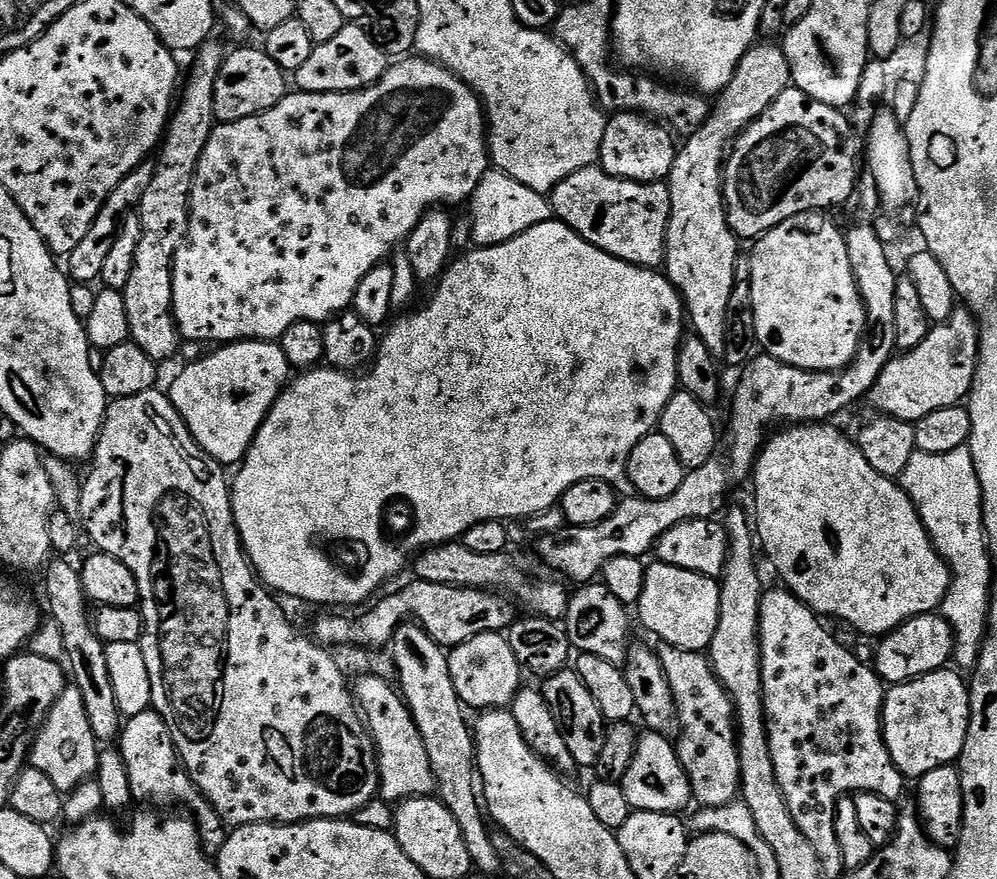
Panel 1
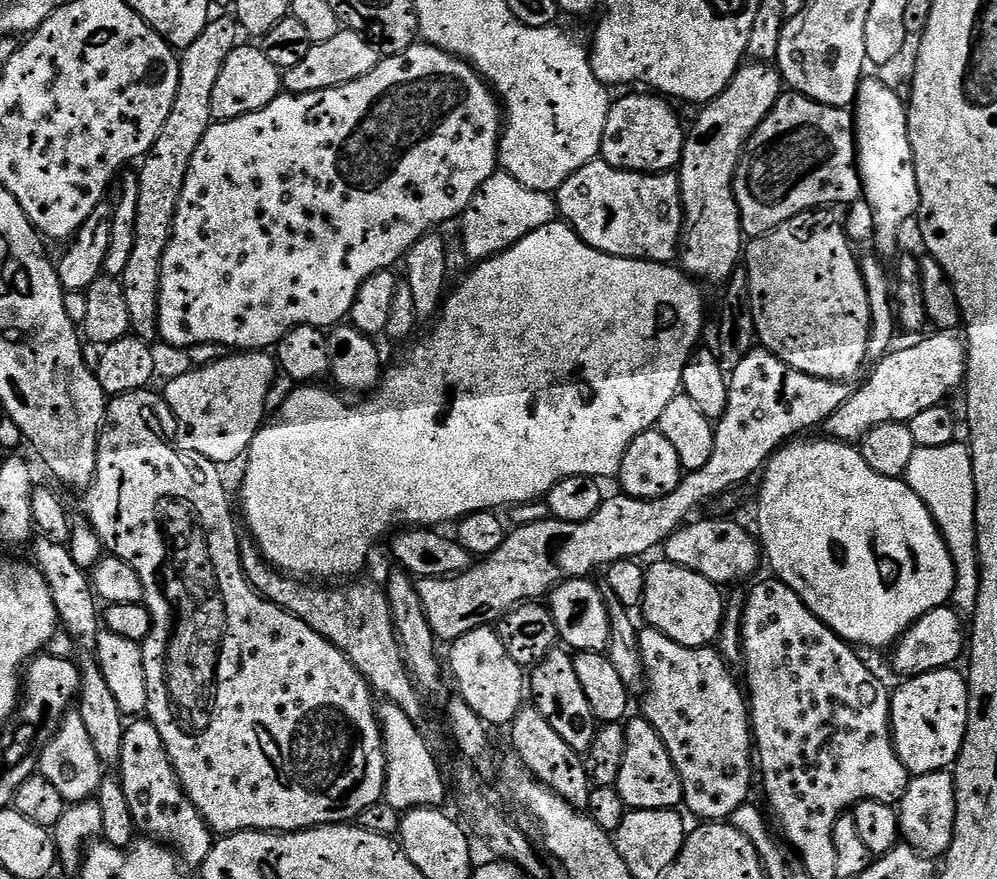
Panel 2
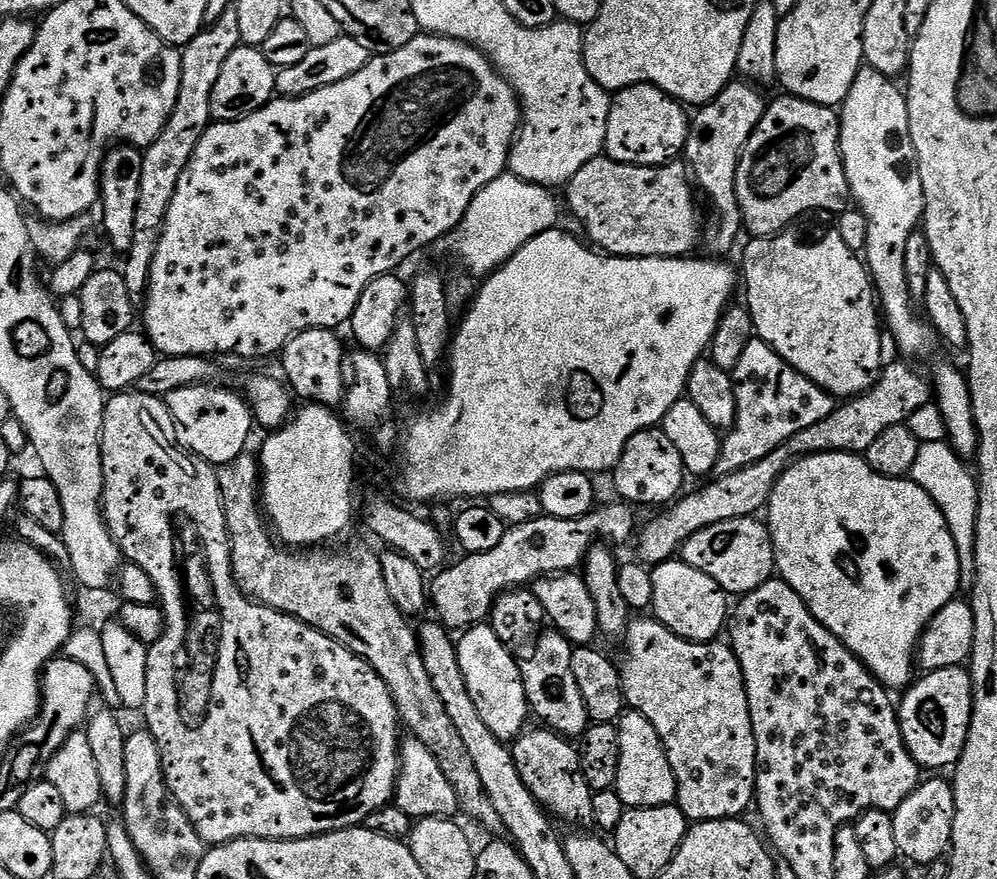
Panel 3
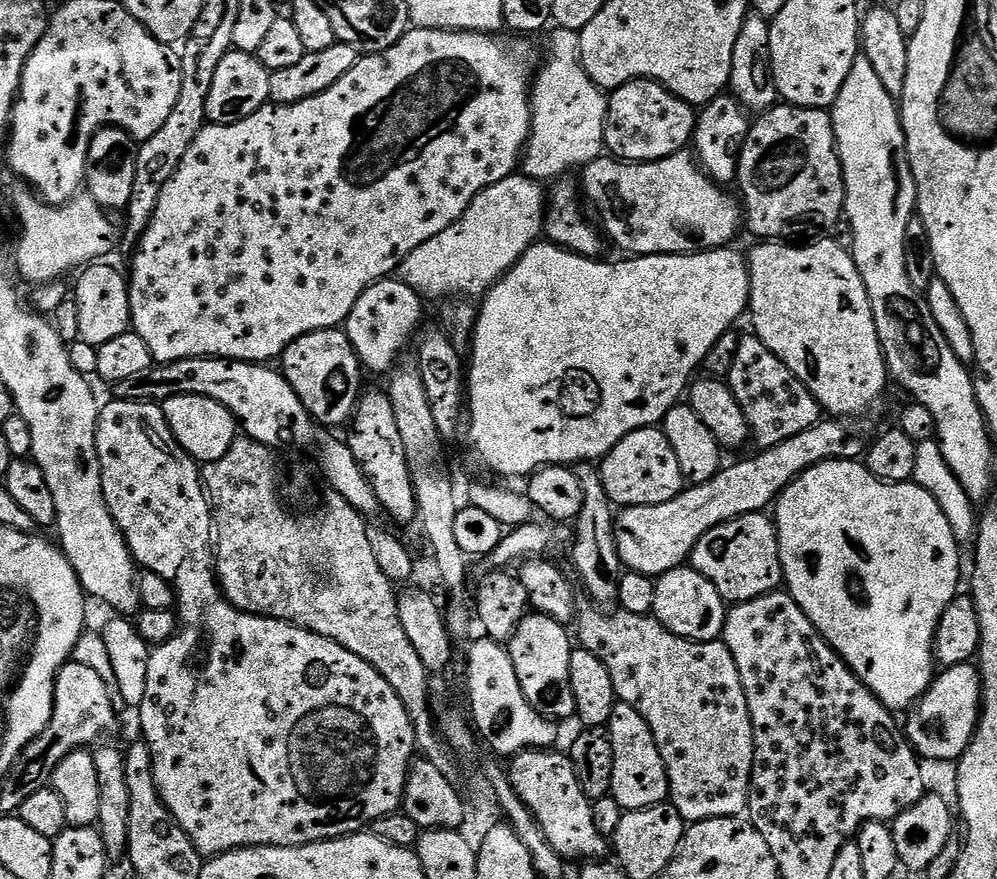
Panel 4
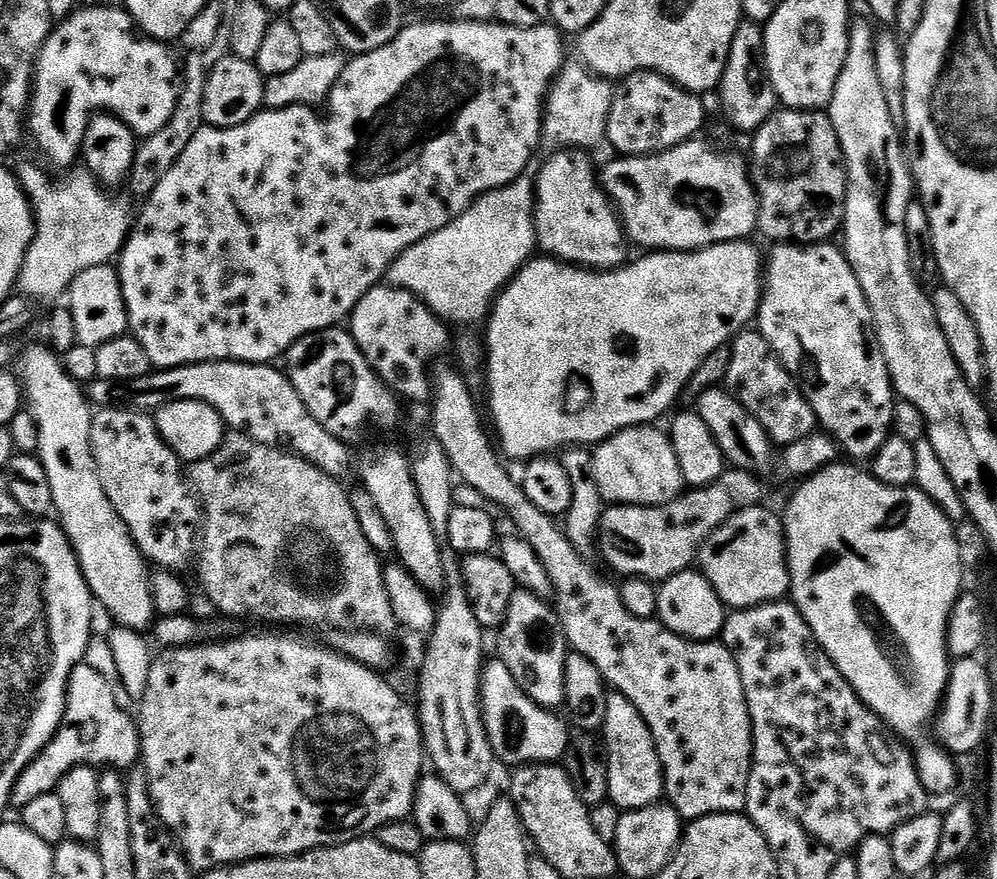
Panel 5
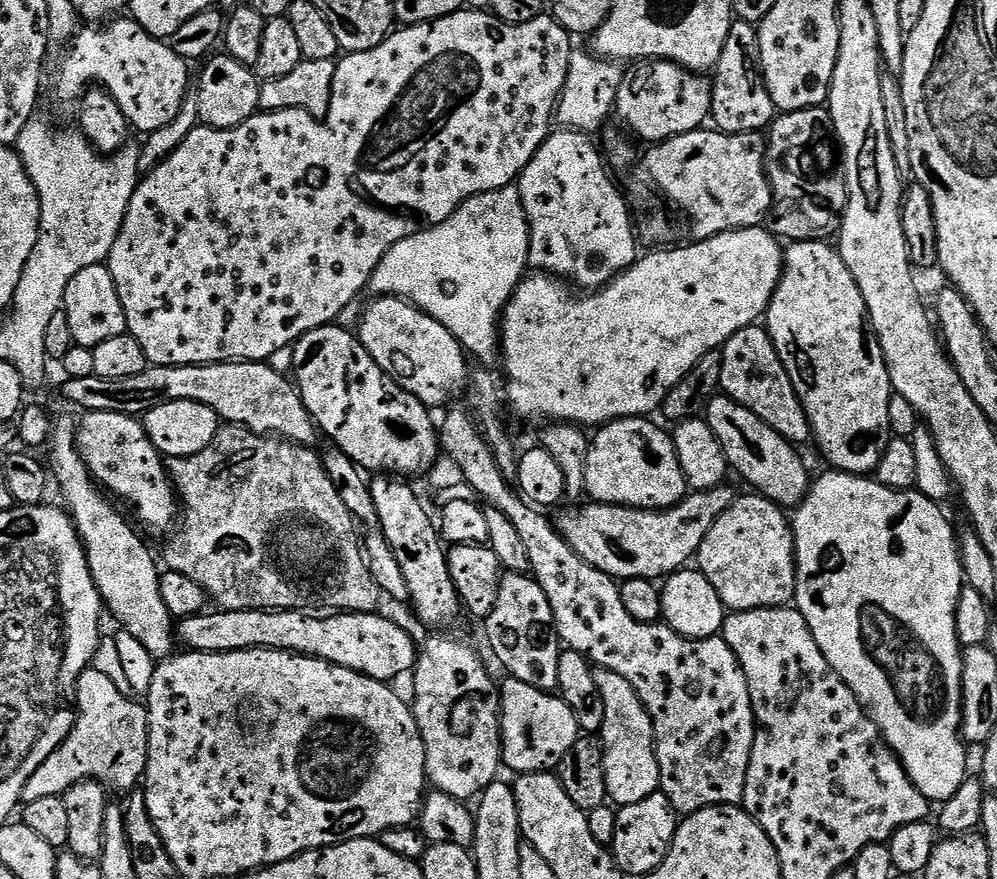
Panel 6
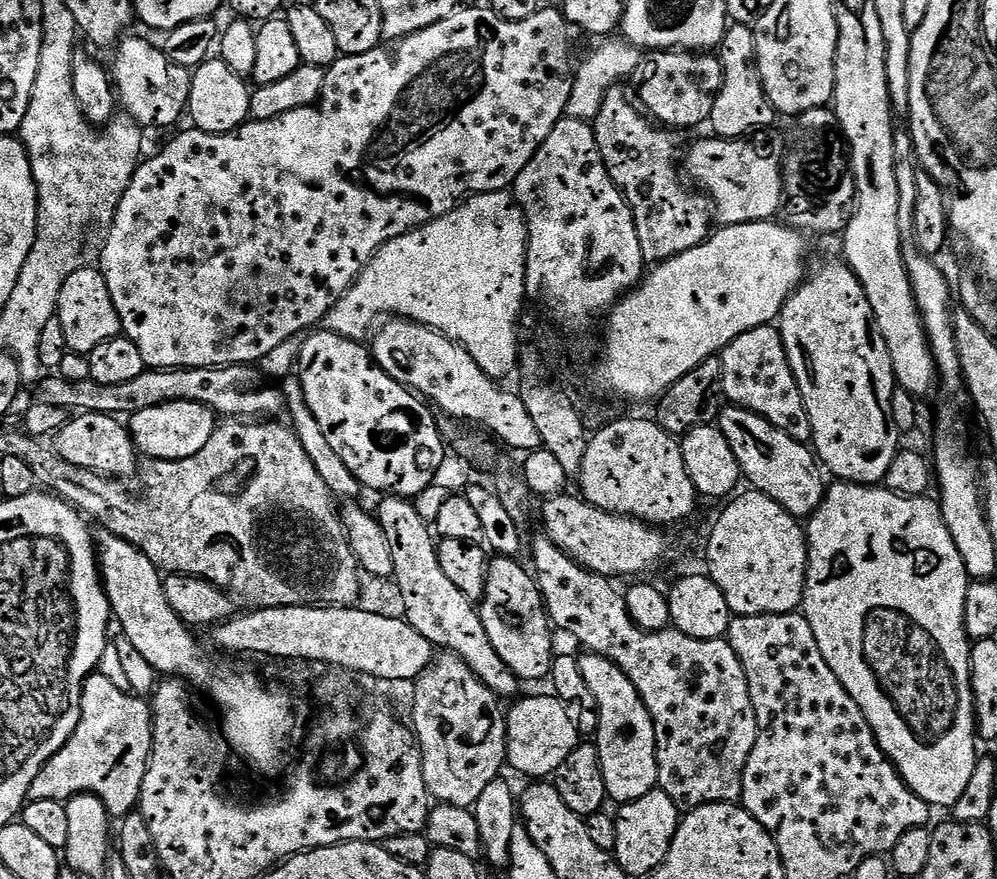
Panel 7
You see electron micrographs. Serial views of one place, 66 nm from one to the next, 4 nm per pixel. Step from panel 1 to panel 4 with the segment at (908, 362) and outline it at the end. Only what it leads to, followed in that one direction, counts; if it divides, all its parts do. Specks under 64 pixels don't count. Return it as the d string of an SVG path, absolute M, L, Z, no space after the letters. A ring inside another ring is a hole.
M821 418L810 430L802 430L802 434L794 434L794 438L786 438L786 442L773 448L757 451L753 460L721 467L710 482L685 487L683 492L661 504L621 507L614 520L621 565L629 572L662 577L691 557L702 534L739 516L764 512L767 504L775 505L784 487L806 470L827 460L856 460L862 448L848 441L848 428L844 424L847 423L840 418Z

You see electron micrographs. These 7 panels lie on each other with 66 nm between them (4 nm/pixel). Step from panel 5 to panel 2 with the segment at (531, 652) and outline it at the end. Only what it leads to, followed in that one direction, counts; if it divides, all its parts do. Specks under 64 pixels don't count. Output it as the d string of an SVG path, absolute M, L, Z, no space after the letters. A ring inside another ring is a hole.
M553 650L545 660L541 660L530 672L531 703L554 726L554 731L562 737L573 750L587 754L594 742L598 721L594 710L590 710L590 701L586 698L578 674L574 671L573 653L568 650Z

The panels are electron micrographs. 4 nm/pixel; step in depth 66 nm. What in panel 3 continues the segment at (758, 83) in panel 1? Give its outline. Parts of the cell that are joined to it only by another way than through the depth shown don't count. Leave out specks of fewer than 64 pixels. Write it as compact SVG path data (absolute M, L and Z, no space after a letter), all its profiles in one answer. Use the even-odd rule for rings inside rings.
M733 82L725 86L708 104L699 109L697 116L691 117L688 126L688 141L682 153L686 167L695 187L708 199L716 217L706 228L706 244L709 253L724 254L736 244L742 233L740 203L736 197L736 175L740 159L749 138L754 134L758 122L762 122L766 99L759 87L747 82Z

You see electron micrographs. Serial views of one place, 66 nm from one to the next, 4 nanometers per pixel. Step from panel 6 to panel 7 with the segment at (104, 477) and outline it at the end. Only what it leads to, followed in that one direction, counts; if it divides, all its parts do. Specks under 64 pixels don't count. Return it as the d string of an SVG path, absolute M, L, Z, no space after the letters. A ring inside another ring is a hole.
M97 412L73 415L68 423L55 433L54 447L68 464L94 470L99 476L131 477L138 468L138 449L132 440L131 431L126 427L125 421L124 424L122 421L123 419Z

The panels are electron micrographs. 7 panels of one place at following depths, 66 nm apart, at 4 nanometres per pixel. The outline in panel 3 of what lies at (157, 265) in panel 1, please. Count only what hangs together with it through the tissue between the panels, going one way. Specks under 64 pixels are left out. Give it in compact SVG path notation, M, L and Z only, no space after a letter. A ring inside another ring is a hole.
M231 6L217 21L201 30L196 39L183 45L180 52L182 78L178 86L178 102L174 102L174 110L162 134L158 134L158 138L154 138L154 142L143 149L142 184L138 186L138 208L134 210L134 238L130 242L130 250L123 257L122 265L126 290L133 305L143 305L147 297L150 262L154 262L154 250L158 246L166 210L170 210L170 198L174 198L178 178L182 178L182 170L186 170L202 134L213 123L210 94L214 94L214 86L222 75L222 65L239 47L238 10Z

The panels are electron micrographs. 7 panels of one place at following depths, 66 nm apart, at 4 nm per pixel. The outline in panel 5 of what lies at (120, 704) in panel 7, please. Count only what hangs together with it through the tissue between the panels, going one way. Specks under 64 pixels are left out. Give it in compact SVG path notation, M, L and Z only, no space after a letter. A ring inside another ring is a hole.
M79 663L68 679L66 706L60 728L52 741L29 762L17 778L10 801L19 810L47 792L55 792L70 770L85 766L103 766L108 770L128 770L140 760L140 730L132 712L118 707L114 690L106 678L86 663Z

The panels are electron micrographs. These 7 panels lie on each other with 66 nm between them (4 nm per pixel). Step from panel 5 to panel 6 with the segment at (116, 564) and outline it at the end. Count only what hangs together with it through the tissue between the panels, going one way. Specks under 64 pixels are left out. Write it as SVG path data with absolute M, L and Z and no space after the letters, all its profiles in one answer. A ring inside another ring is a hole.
M64 416L60 421L55 421L51 429L51 446L50 472L54 477L55 487L57 484L64 495L63 507L71 516L76 532L84 543L90 574L94 578L96 589L100 591L103 607L107 611L109 608L116 615L119 627L132 634L152 657L167 657L173 651L174 617L166 610L166 602L162 602L161 569L156 568L151 550L144 545L145 537L135 527L132 529L112 509L113 501L96 487L92 472L80 454L78 424L75 419Z

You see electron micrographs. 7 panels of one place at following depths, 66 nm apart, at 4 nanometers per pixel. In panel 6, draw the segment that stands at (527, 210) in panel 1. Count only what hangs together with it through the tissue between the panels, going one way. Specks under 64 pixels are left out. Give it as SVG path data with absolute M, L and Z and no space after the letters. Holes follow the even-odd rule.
M519 187L490 190L462 202L462 206L458 206L458 210L454 210L454 214L446 218L446 222L402 238L402 242L390 246L390 250L374 270L370 288L371 291L376 291L377 297L399 296L401 300L409 300L417 308L430 314L430 318L442 322L442 326L446 326L446 330L454 334L469 357L477 356L477 361L492 366L498 360L500 323L504 308L530 268L529 246L528 219L522 206Z

